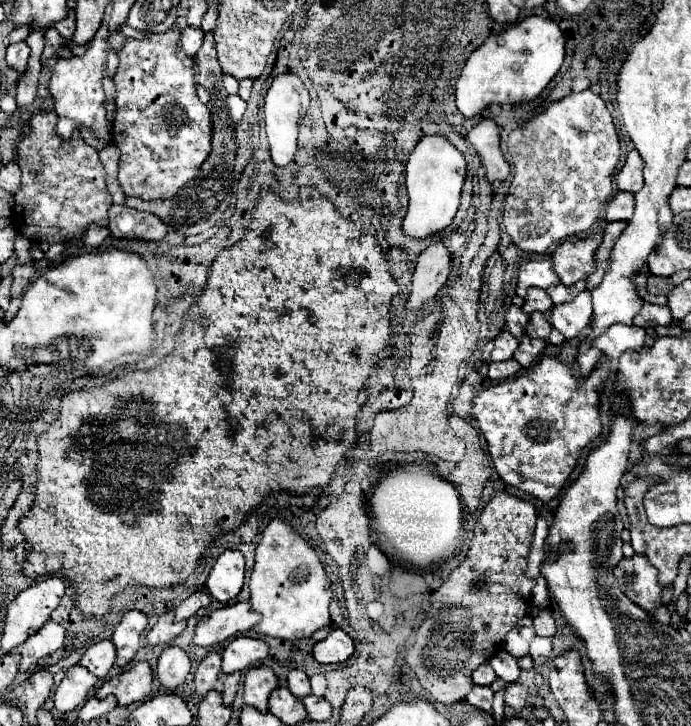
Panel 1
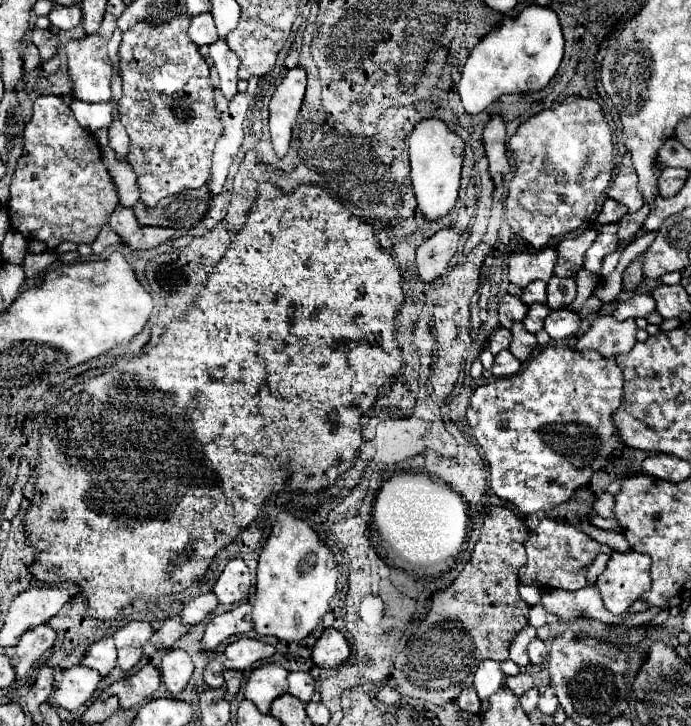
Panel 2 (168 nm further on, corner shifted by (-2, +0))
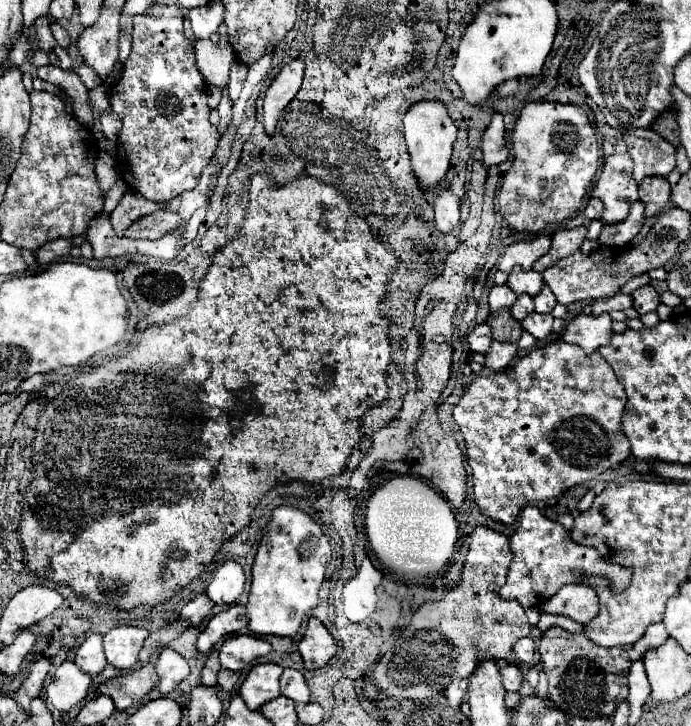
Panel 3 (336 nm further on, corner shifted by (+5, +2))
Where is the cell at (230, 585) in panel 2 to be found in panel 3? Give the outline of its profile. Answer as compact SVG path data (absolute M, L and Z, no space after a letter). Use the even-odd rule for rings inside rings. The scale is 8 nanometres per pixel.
M224 562L214 580L208 584L208 598L218 604L218 606L224 606L224 604L232 604L240 598L240 594L244 592L244 570L238 562Z

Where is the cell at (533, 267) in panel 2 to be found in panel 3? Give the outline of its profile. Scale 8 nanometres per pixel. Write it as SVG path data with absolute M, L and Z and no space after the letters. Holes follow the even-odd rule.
M546 234L536 236L534 240L528 240L528 242L514 242L506 248L498 268L504 272L512 272L514 266L532 270L532 264L550 250L550 244L552 244L552 238Z

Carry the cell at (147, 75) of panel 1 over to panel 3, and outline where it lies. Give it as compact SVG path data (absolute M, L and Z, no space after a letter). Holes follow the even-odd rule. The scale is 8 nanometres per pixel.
M154 4L148 12L134 18L132 52L116 86L110 88L110 108L120 116L122 130L116 142L116 170L120 178L152 202L168 202L174 196L192 190L198 184L202 168L208 166L216 146L218 132L210 124L206 106L206 84L194 64L192 42L184 36L182 10L178 6Z

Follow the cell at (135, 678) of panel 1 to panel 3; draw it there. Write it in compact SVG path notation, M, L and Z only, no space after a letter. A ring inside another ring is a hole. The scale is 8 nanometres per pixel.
M152 664L140 666L130 670L124 676L106 680L98 686L102 694L108 694L118 710L126 710L132 704L136 704L140 698L144 698L154 686L158 684L158 674Z

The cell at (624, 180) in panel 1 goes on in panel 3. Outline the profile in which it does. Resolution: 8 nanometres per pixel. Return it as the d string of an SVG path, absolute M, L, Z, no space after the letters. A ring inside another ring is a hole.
M628 152L612 154L604 160L592 196L600 198L604 204L600 218L604 224L622 222L628 216L630 204L638 200L638 184L632 178L632 160Z

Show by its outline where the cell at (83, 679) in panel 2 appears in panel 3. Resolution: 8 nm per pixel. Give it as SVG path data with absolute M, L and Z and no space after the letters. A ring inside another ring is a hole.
M64 662L54 672L46 696L48 702L58 710L70 710L80 704L90 688L90 676L84 674L74 662Z

